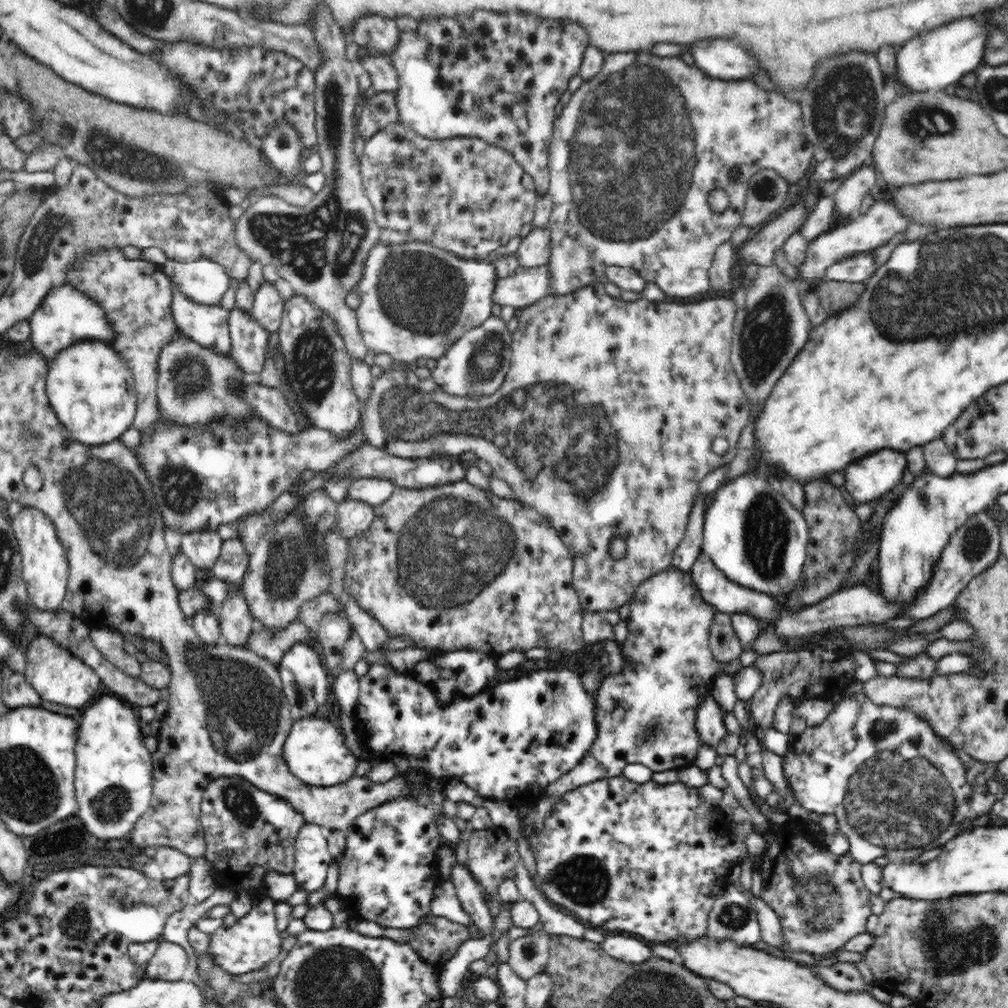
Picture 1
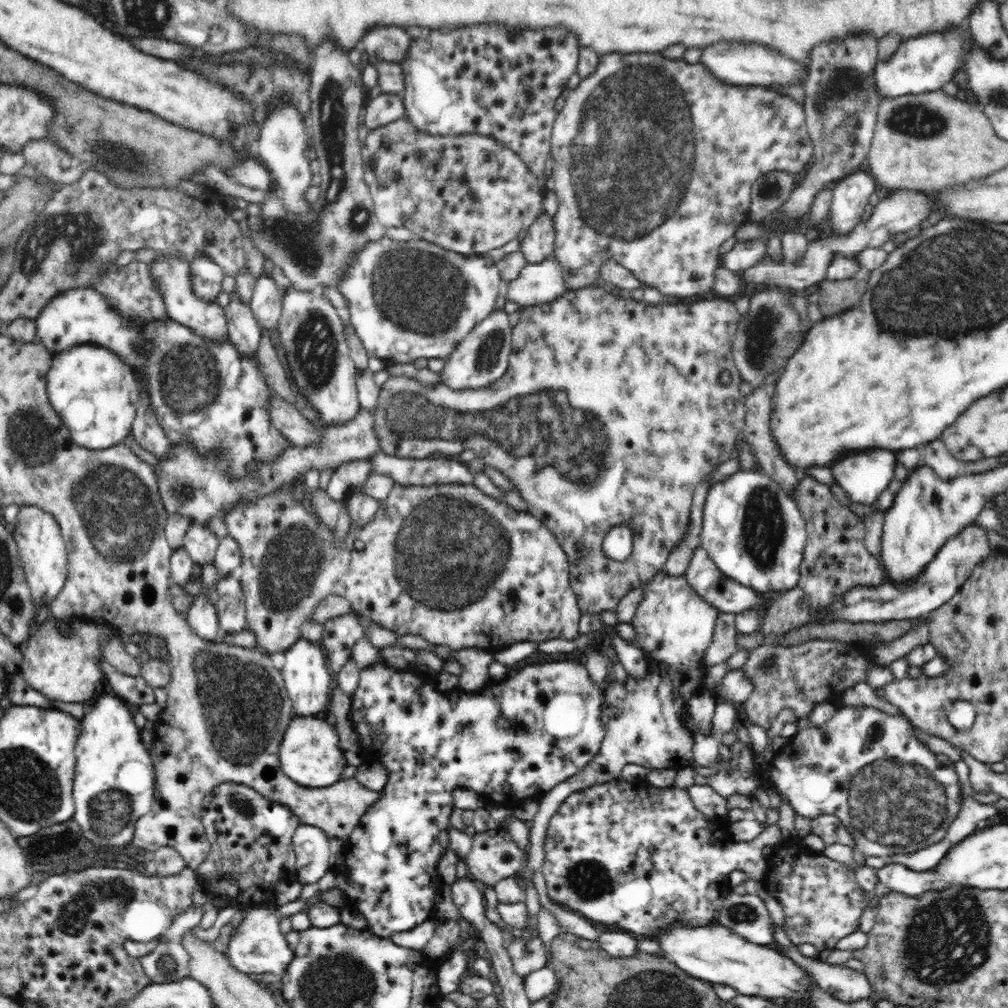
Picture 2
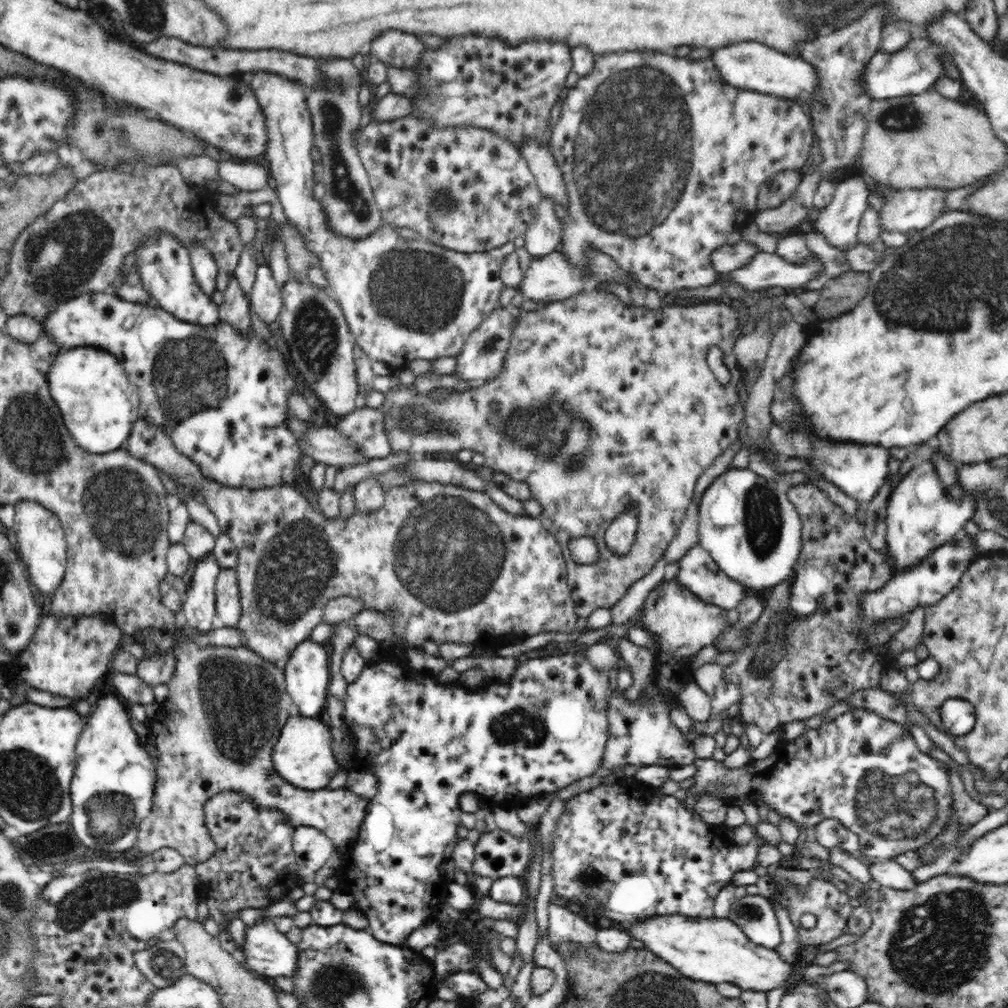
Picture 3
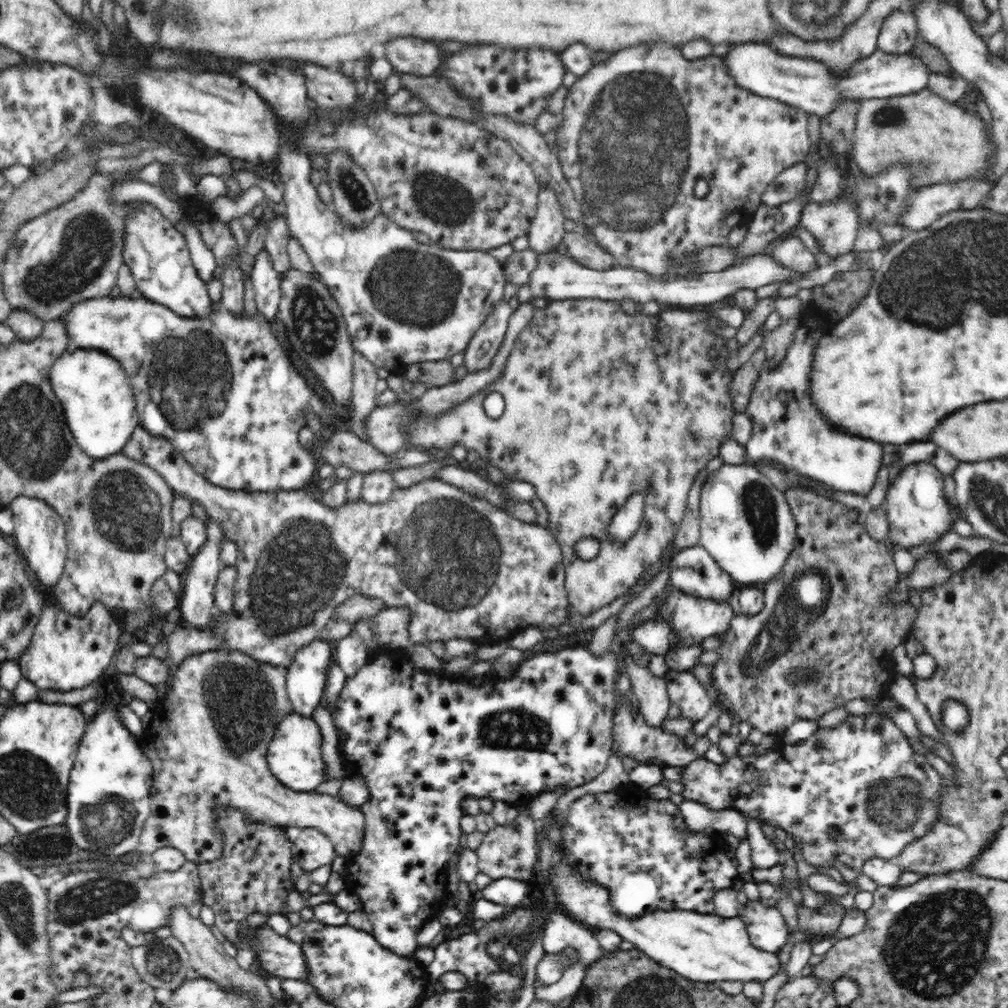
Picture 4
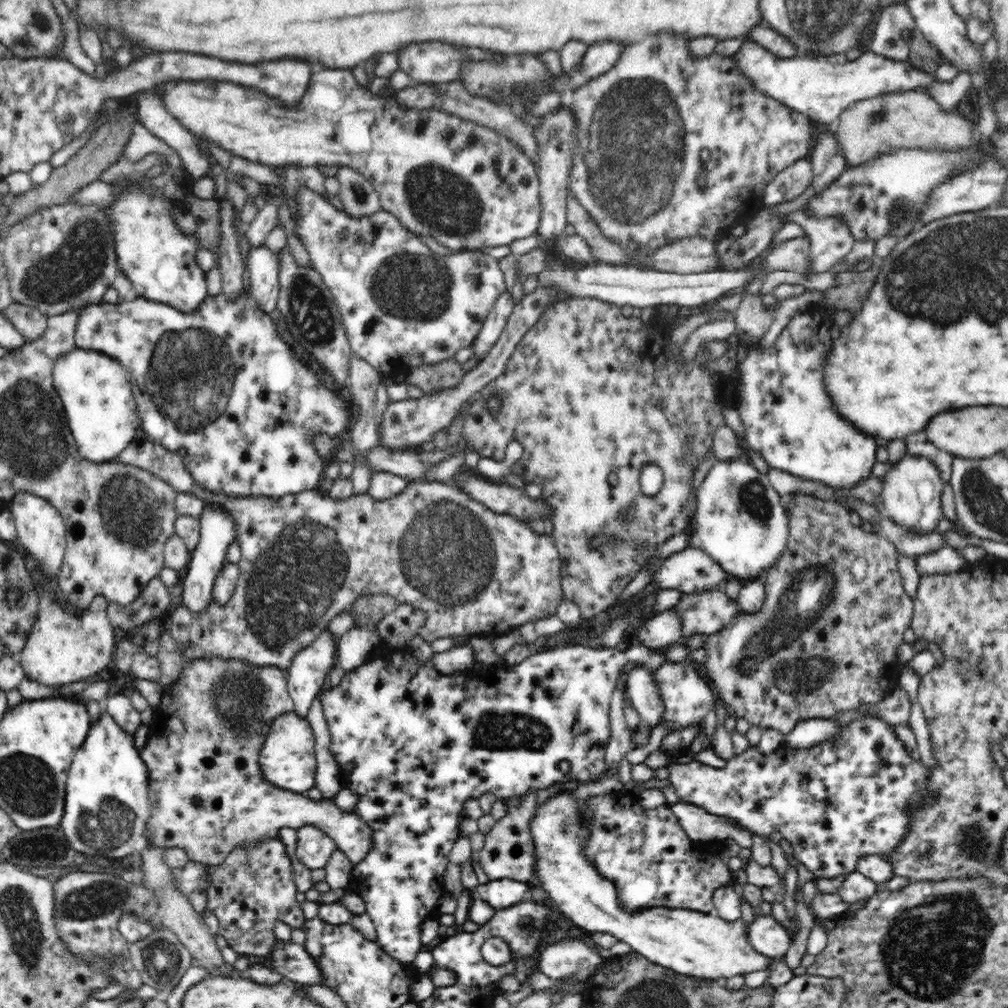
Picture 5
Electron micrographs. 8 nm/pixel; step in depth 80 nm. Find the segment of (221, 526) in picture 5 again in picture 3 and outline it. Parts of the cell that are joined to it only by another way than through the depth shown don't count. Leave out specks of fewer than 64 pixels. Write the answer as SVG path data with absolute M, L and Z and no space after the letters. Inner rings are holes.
M215 557L200 559L190 578L190 590L184 595L181 620L198 633L207 633L218 626L215 609L215 583L220 572Z

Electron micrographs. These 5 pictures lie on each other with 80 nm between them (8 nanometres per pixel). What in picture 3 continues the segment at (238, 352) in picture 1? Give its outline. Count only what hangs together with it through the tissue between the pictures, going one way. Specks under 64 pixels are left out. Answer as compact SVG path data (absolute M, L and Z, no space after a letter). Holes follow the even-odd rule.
M231 278L223 293L224 302L219 306L220 319L241 333L252 332L251 306L238 281Z

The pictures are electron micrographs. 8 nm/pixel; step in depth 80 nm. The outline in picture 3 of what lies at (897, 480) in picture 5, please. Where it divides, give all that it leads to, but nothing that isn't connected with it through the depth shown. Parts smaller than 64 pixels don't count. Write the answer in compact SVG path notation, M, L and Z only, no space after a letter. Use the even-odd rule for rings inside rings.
M919 461L913 469L910 469L889 496L886 516L886 552L891 557L892 567L897 572L906 572L906 569L924 562L926 558L950 540L964 533L965 525L974 516L977 503L972 494L965 494L961 490L961 484L946 486L936 472L936 467L930 461Z

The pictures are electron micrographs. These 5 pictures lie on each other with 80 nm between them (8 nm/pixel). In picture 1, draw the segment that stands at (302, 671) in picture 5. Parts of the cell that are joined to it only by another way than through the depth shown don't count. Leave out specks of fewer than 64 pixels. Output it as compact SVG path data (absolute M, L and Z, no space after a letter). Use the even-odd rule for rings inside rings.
M306 642L296 643L296 646L292 646L278 663L277 669L282 681L284 697L290 705L289 709L294 720L319 714L324 704L327 704L328 695L332 692L328 682L330 672L326 672L324 667L320 664L320 656L316 654L316 650L306 646Z

